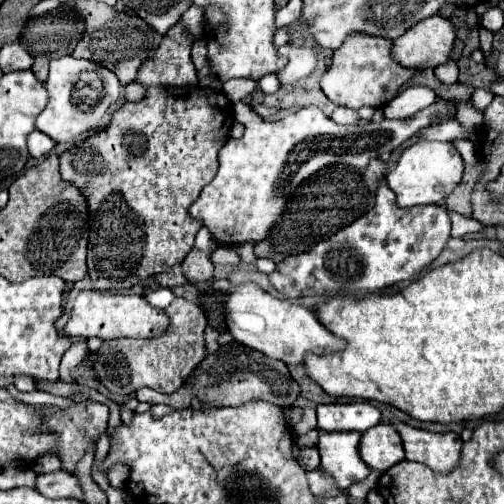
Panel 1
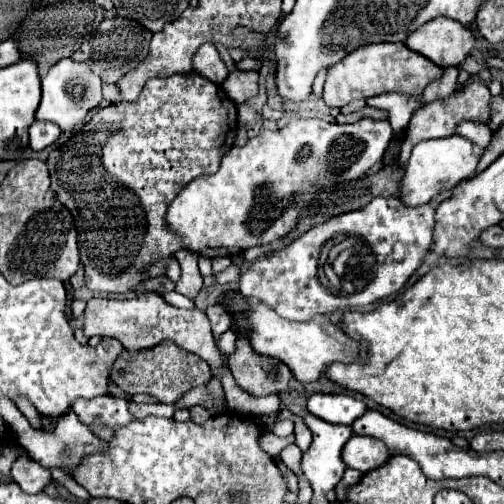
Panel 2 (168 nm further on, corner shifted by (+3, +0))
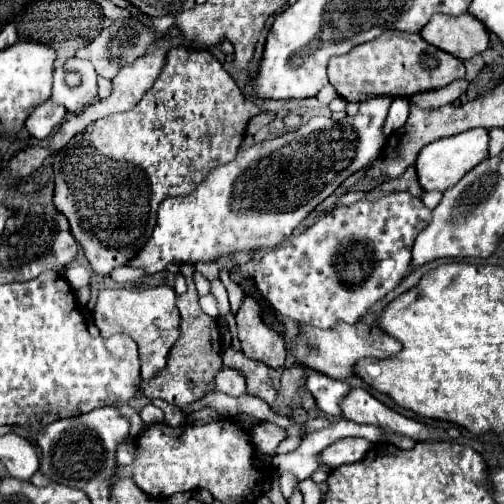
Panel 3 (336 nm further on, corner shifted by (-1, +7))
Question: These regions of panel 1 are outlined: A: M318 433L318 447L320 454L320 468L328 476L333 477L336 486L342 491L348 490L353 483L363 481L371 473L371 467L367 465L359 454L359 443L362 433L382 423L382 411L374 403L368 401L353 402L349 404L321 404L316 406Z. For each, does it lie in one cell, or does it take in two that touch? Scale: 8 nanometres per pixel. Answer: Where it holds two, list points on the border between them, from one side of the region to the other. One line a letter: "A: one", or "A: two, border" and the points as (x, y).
A: two, border (320, 430), (326, 433), (355, 430), (361, 434)

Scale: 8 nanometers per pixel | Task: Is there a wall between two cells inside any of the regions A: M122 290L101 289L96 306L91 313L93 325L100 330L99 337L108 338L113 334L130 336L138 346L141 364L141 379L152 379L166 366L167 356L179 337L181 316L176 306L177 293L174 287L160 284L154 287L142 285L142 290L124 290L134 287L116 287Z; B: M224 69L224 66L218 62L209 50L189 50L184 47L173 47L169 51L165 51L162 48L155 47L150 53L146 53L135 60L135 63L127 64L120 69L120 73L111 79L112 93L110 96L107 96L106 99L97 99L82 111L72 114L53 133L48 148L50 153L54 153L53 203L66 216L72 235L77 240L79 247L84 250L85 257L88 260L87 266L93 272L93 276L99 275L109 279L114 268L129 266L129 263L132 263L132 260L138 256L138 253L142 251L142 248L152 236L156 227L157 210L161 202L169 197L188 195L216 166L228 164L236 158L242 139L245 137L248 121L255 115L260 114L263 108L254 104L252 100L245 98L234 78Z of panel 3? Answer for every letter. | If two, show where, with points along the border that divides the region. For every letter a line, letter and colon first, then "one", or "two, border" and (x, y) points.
A: one
B: two, border (167, 51), (165, 63), (153, 84), (130, 109), (97, 117), (54, 153)

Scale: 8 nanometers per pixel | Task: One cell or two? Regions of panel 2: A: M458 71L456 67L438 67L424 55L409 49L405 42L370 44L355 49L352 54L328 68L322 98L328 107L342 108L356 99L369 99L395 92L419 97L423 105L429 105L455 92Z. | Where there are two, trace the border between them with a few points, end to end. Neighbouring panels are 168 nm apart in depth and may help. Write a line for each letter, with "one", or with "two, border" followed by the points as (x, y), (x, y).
A: two, border (444, 69), (439, 78), (432, 80), (425, 87), (419, 98)

